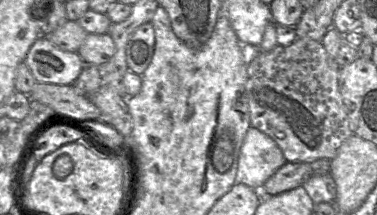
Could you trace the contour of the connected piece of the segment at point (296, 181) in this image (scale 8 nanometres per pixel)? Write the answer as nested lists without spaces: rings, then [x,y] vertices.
[[[330,159],[305,162],[286,162],[262,186],[261,196],[272,196],[302,186],[314,175],[330,173]]]

